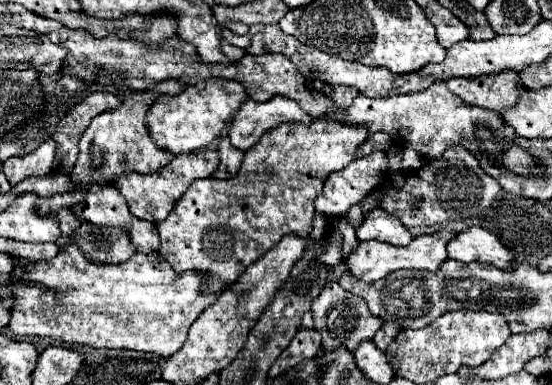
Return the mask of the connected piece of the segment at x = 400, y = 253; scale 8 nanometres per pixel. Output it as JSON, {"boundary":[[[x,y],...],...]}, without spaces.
{"boundary":[[[437,231],[433,235],[419,235],[407,247],[395,247],[395,245],[387,245],[383,241],[363,241],[363,243],[359,243],[357,251],[349,255],[349,259],[345,263],[347,263],[351,275],[355,275],[367,283],[379,281],[397,269],[437,271],[447,261],[447,243],[451,241],[451,237],[455,237],[455,233],[449,233],[449,231]]]}

